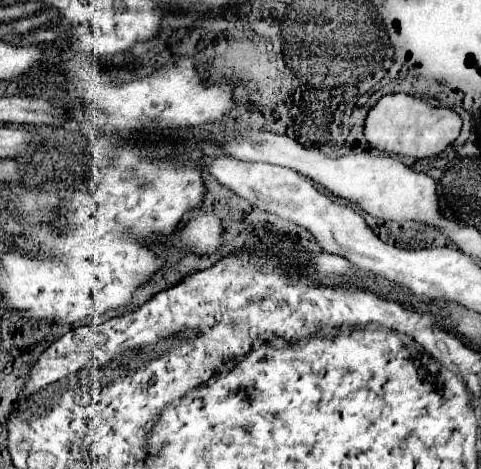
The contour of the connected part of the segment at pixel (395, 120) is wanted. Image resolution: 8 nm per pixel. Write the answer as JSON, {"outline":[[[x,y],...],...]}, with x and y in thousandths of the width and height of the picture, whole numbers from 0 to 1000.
{"outline":[[[802,200],[786,213],[786,222],[769,235],[757,269],[757,290],[773,316],[844,328],[861,337],[886,337],[915,328],[927,311],[936,311],[960,273],[960,252],[936,230],[906,230],[890,222],[881,209],[865,209],[852,200]]]}

